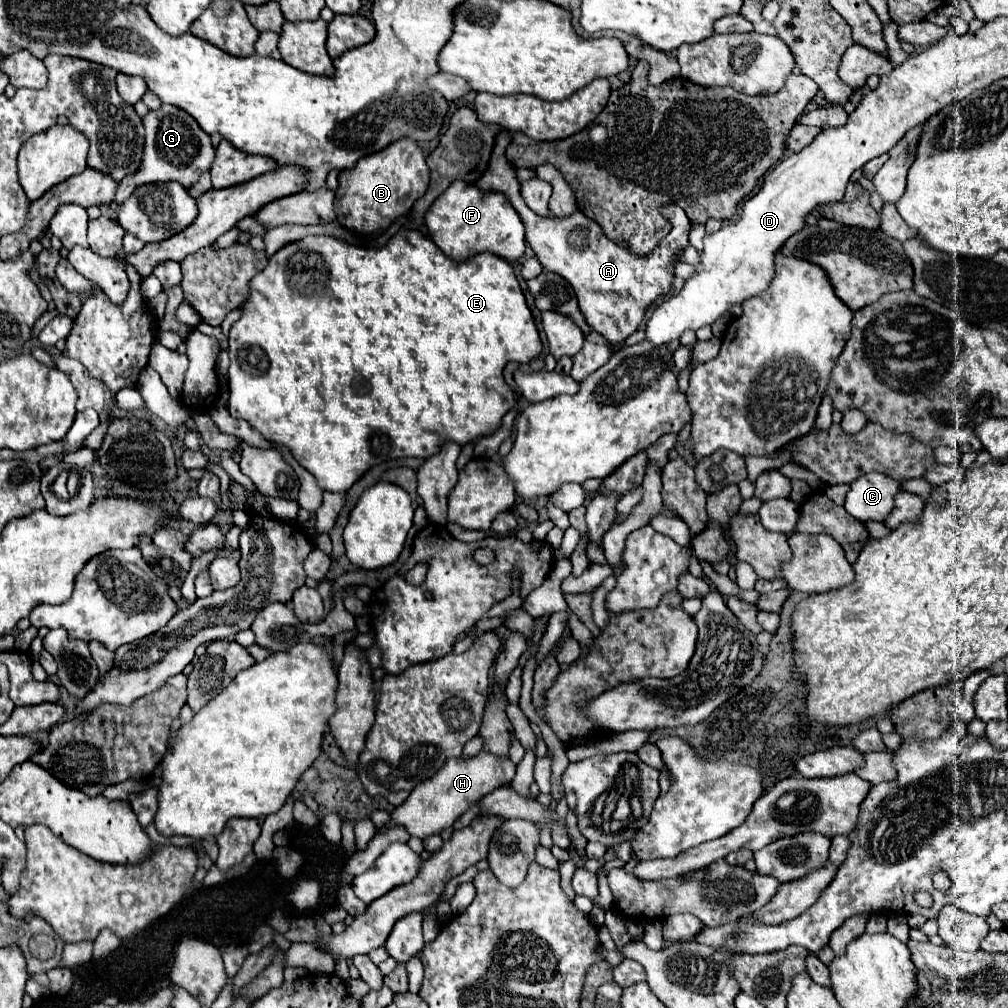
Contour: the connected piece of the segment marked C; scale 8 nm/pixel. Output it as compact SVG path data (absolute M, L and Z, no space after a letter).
M865 473L851 483L845 499L845 511L857 521L885 521L895 507L895 495L901 483L883 473Z

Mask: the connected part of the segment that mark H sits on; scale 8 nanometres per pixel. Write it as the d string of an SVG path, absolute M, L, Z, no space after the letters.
M481 751L473 759L449 759L435 777L417 785L407 801L393 809L391 821L377 831L385 831L387 827L403 827L411 837L419 839L425 839L429 835L441 835L441 831L449 829L457 821L457 817L461 817L475 801L503 787L505 783L511 783L513 775L515 765L509 759L497 759L487 751Z

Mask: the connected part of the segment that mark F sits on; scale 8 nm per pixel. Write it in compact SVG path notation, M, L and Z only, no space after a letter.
M453 181L425 213L425 227L431 241L455 261L467 261L479 253L493 253L515 261L525 251L525 227L505 195L481 191L471 183Z

